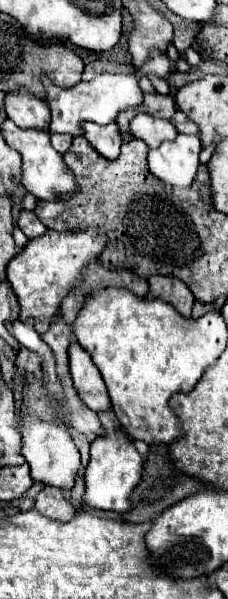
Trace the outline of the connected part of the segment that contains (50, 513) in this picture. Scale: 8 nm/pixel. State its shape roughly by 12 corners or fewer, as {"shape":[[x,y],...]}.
{"shape":[[46,485],[34,505],[44,517],[70,521],[76,507]]}

